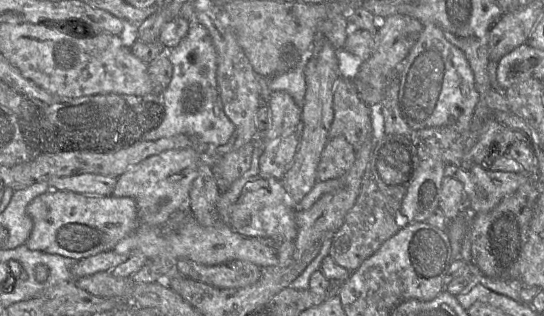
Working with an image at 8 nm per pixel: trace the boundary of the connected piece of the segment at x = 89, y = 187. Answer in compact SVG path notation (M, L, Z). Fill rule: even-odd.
M83 174L68 177L52 177L43 181L50 186L51 191L111 196L115 189L117 178L96 174Z

